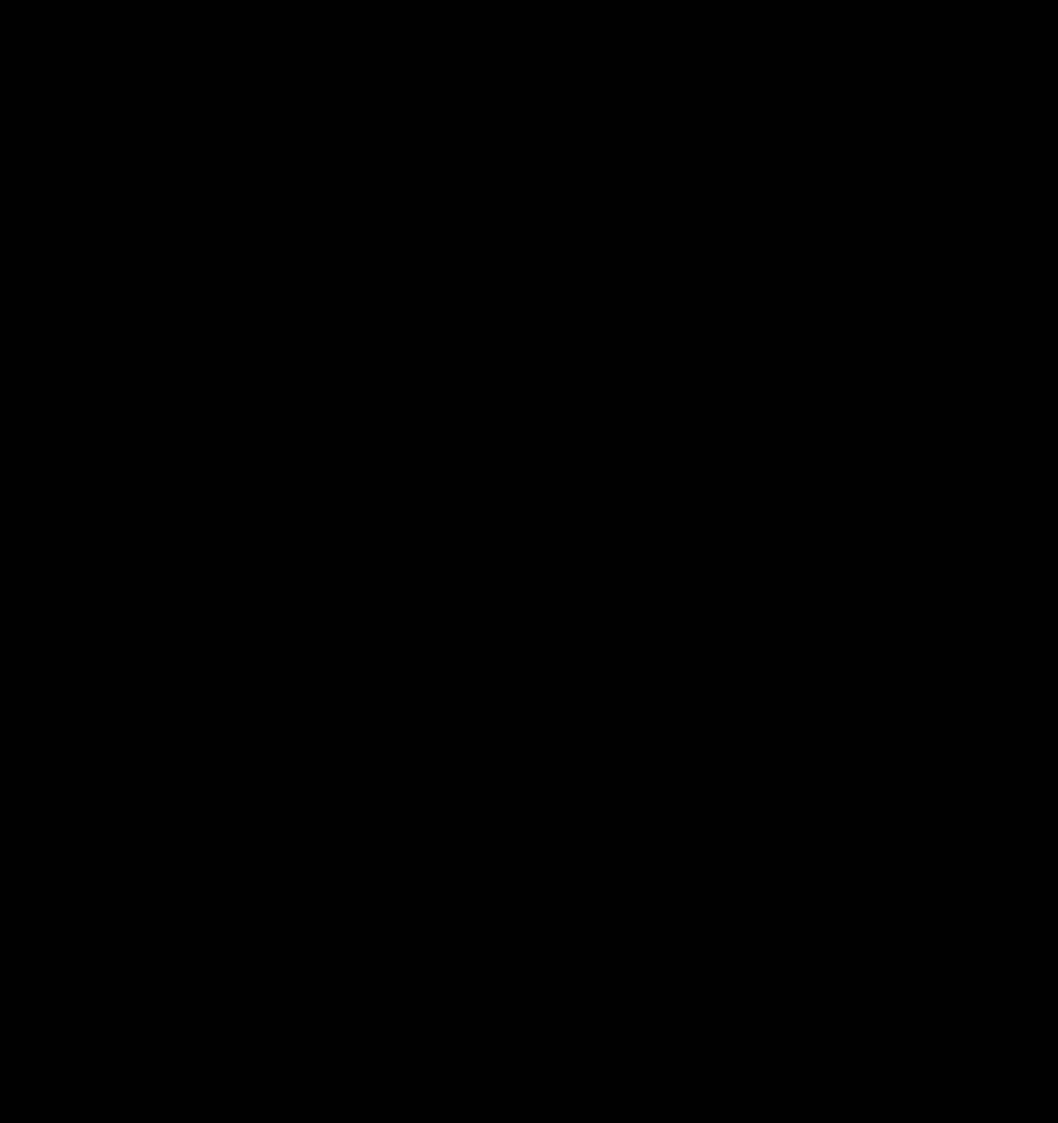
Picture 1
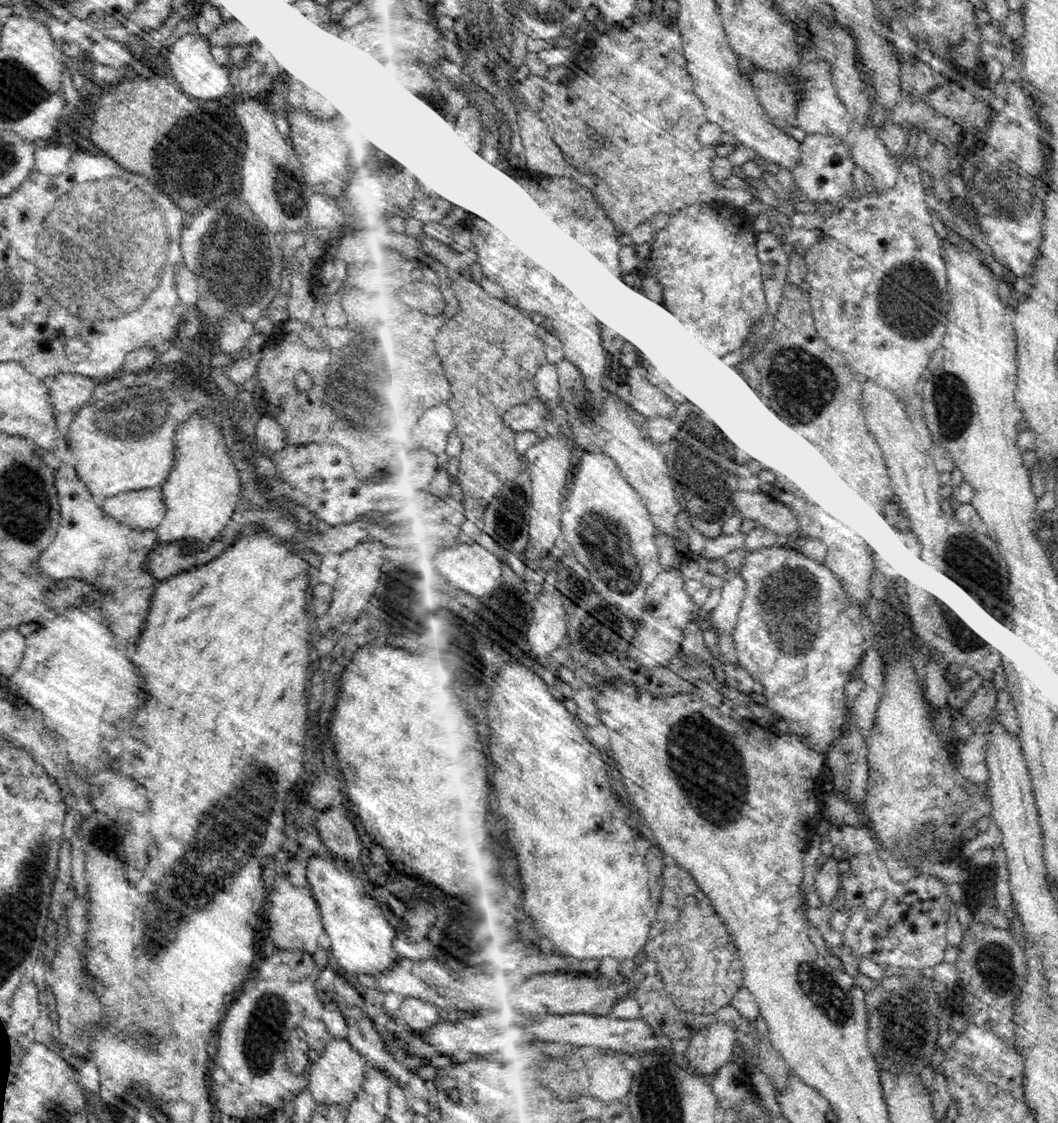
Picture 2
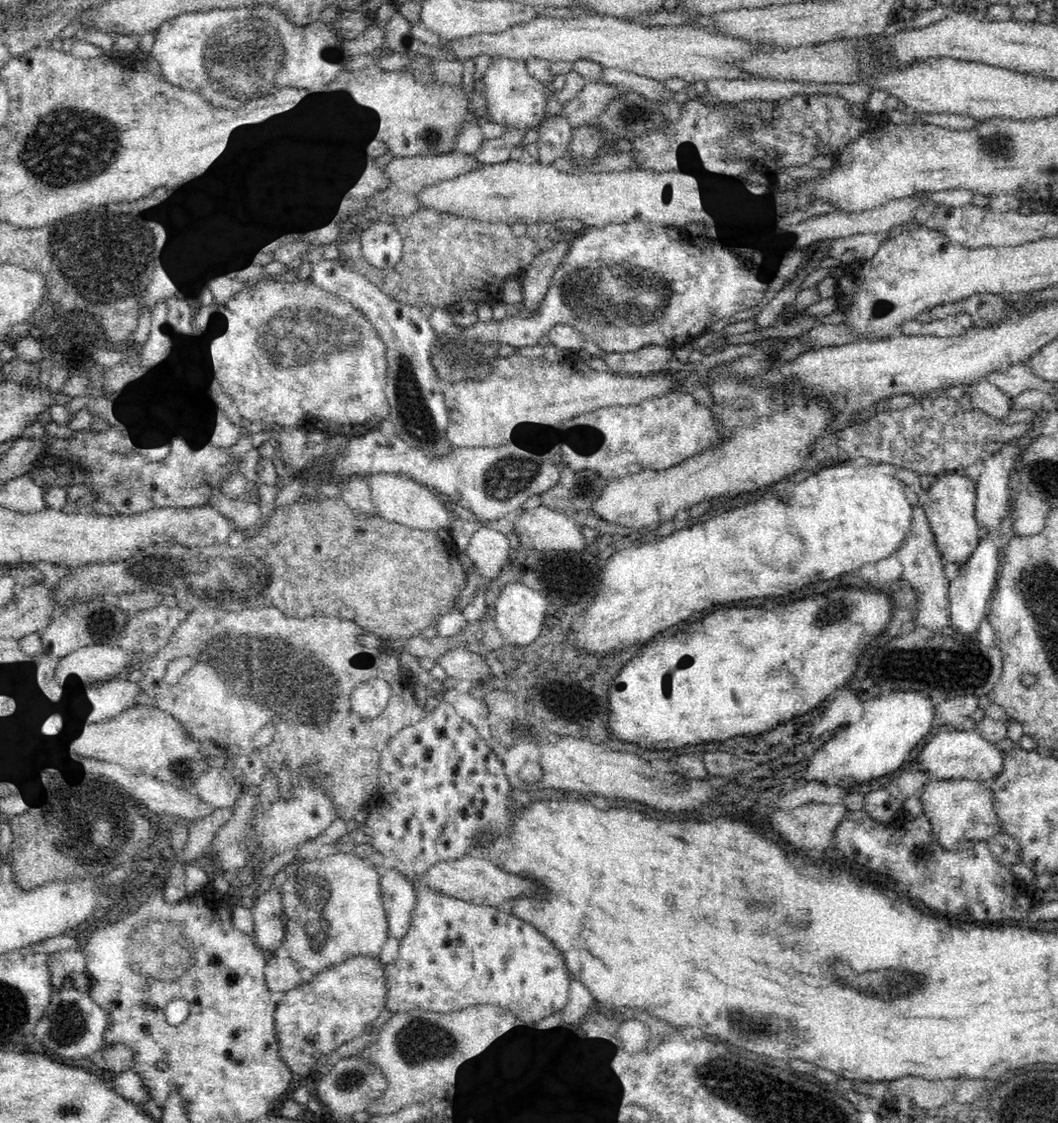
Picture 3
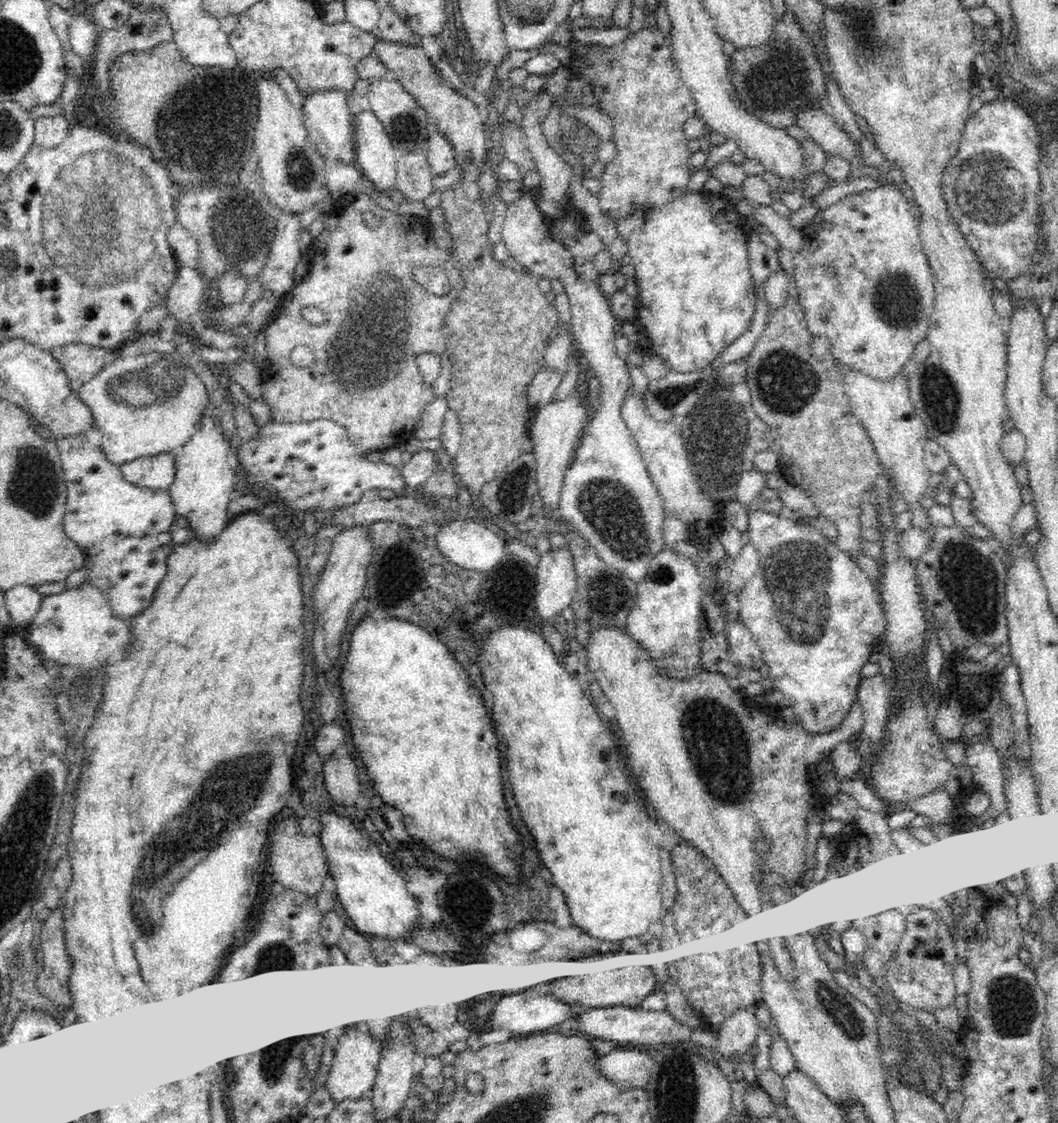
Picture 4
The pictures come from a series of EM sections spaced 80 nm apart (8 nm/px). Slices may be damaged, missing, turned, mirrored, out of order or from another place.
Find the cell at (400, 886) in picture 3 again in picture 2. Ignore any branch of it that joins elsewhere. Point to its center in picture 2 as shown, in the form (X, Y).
(145, 509)

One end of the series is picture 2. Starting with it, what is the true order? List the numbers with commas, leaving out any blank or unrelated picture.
2, 4, 3

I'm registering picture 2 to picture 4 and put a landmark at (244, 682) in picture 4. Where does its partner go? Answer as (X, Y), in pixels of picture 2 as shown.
(241, 726)

